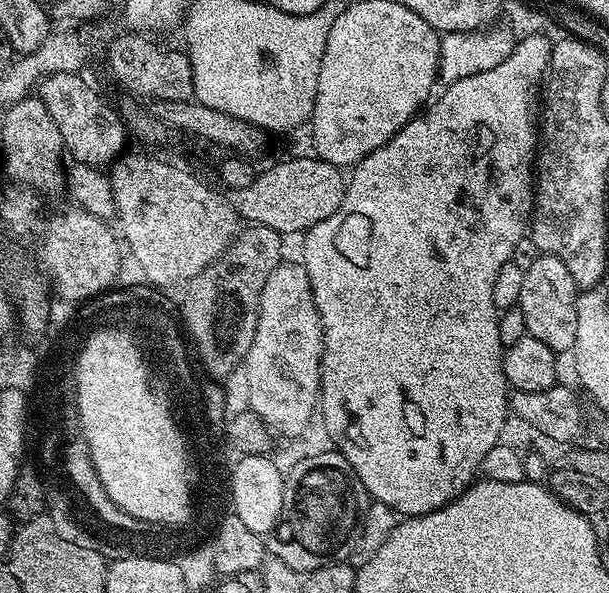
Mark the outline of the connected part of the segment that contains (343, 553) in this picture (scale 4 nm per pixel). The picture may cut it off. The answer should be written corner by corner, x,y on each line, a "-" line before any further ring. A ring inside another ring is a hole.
330,453
313,454
286,471
279,523
266,539
270,557
289,564
302,575
325,564
347,562
367,515
369,495
365,484
342,454

